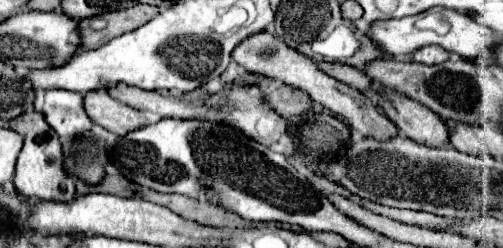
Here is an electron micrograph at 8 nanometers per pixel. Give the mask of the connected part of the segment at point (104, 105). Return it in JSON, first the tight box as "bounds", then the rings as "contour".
{"bounds":[84,90,146,136],"contour":[[[96,90],[90,94],[84,94],[84,110],[96,124],[100,124],[102,128],[106,128],[118,136],[124,136],[126,132],[146,124],[142,112],[138,112],[118,100],[112,100],[106,90],[104,92]]]}

